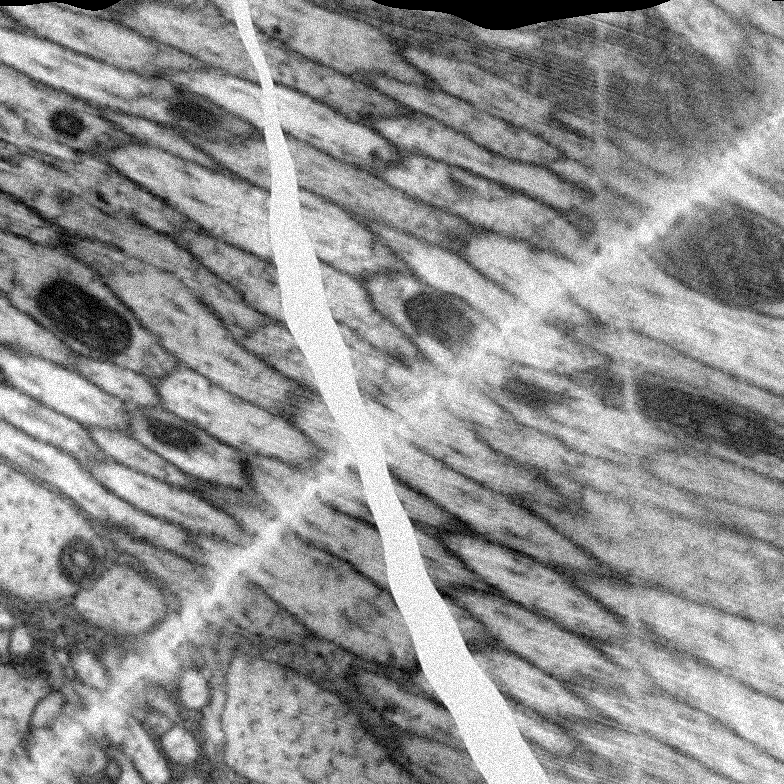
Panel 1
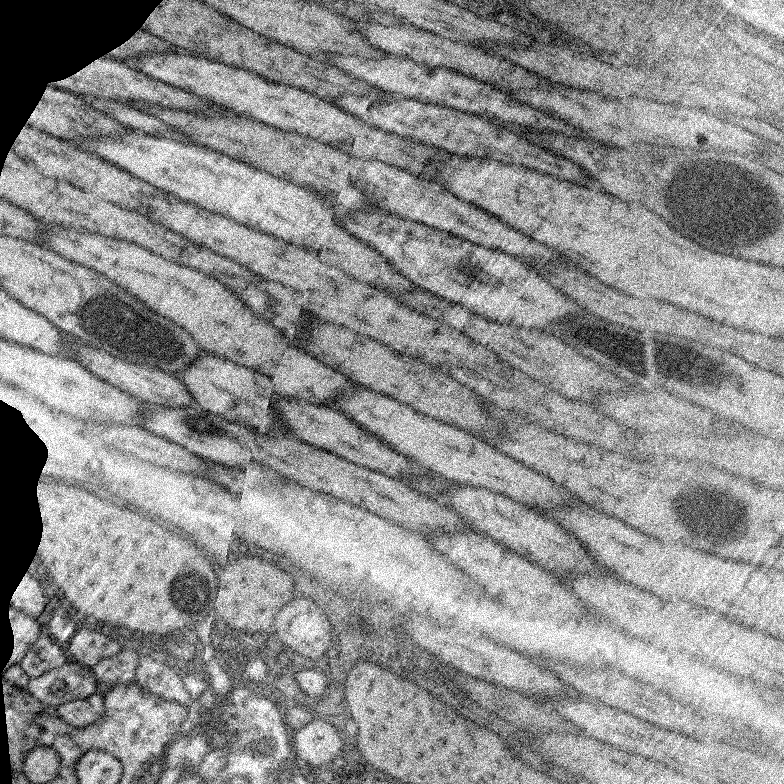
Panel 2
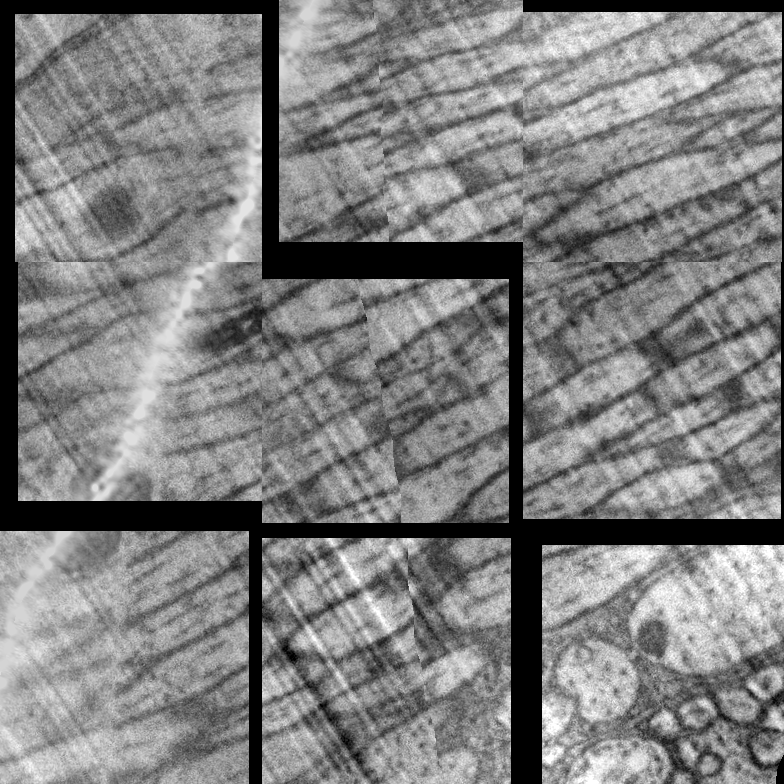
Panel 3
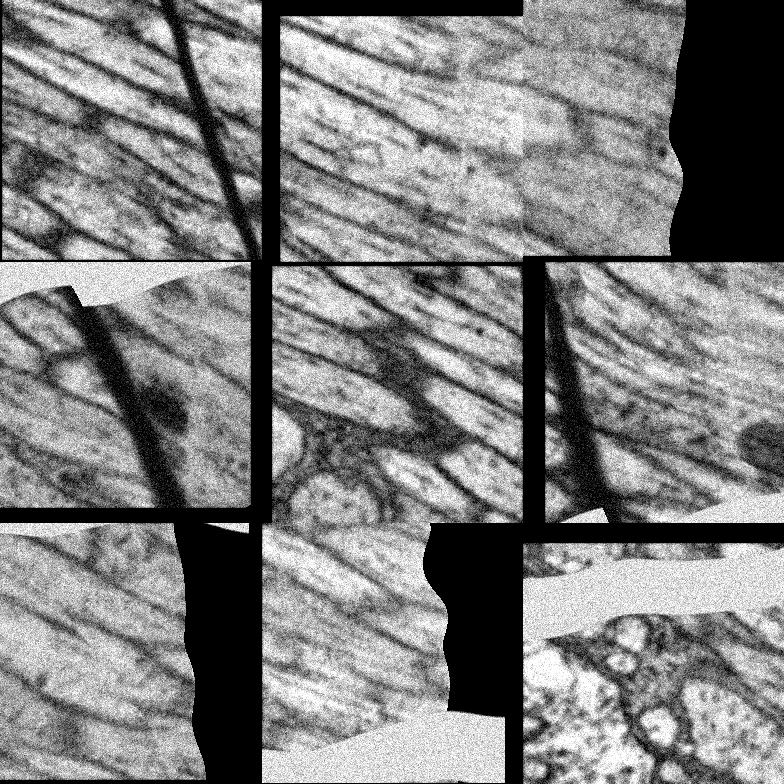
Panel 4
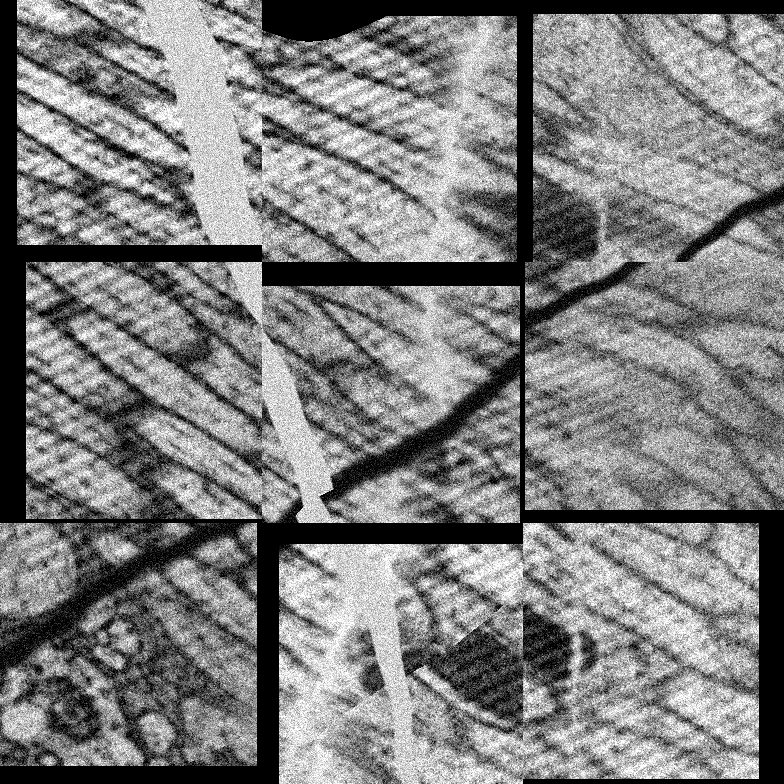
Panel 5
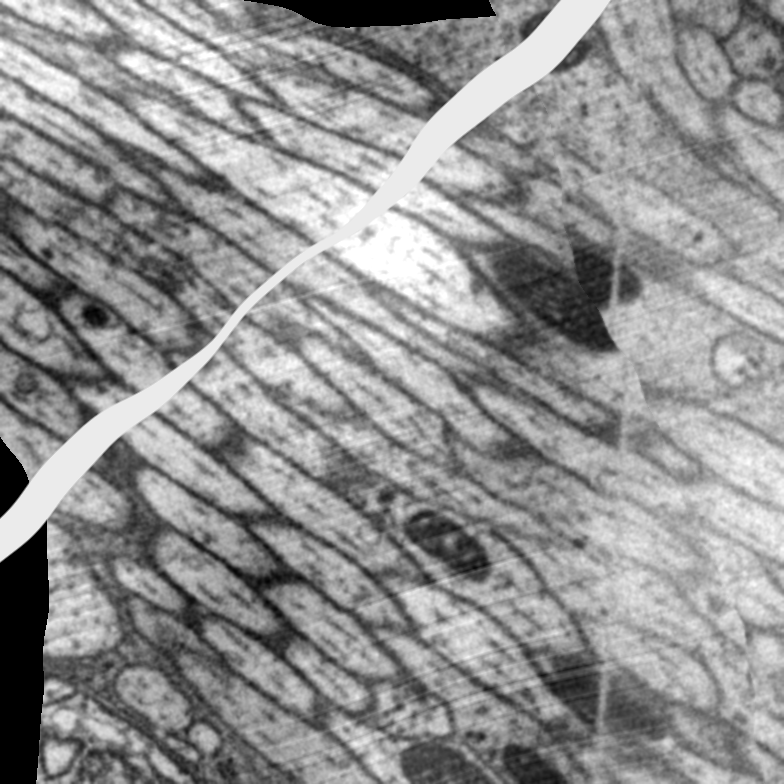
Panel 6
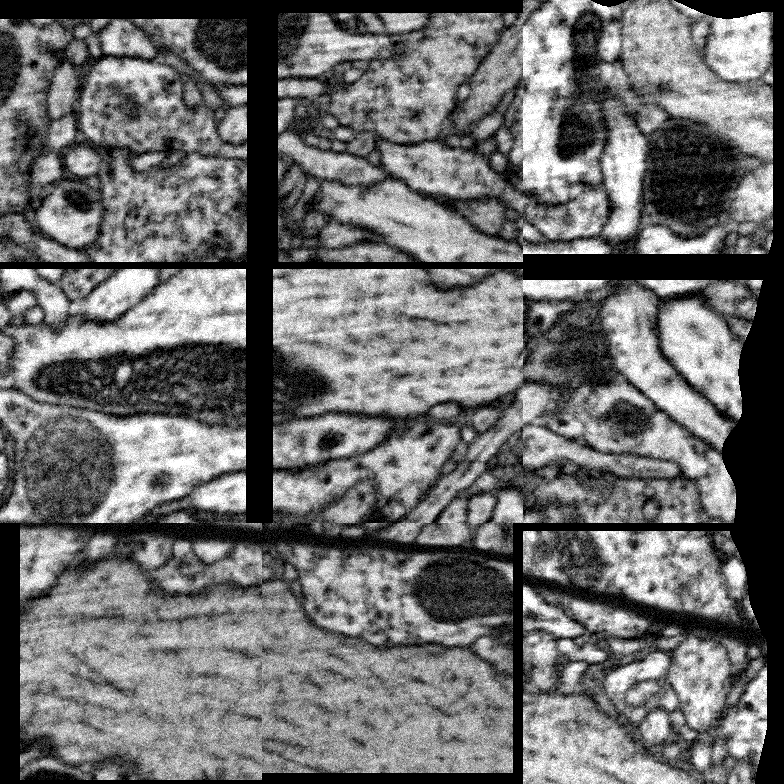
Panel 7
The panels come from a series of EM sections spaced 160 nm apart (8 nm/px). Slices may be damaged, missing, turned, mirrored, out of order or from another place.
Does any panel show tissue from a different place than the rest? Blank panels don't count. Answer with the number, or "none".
7

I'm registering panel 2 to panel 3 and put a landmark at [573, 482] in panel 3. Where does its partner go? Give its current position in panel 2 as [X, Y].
[223, 467]

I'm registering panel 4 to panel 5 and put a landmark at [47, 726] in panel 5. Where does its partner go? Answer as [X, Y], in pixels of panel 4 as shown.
[556, 745]

